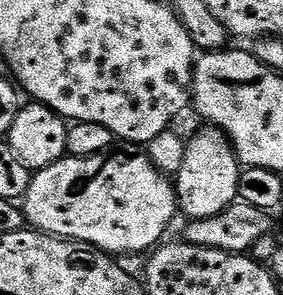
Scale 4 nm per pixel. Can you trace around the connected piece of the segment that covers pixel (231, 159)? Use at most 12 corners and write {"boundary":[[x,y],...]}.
{"boundary":[[221,128],[188,137],[180,211],[211,218],[238,203],[243,165]]}

